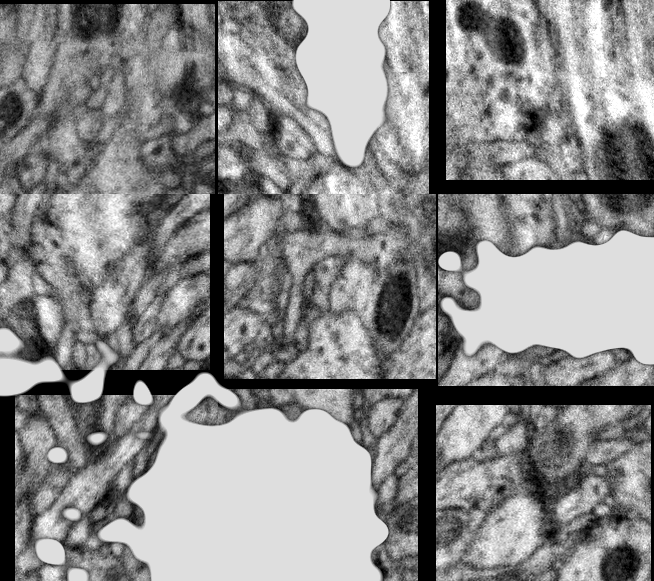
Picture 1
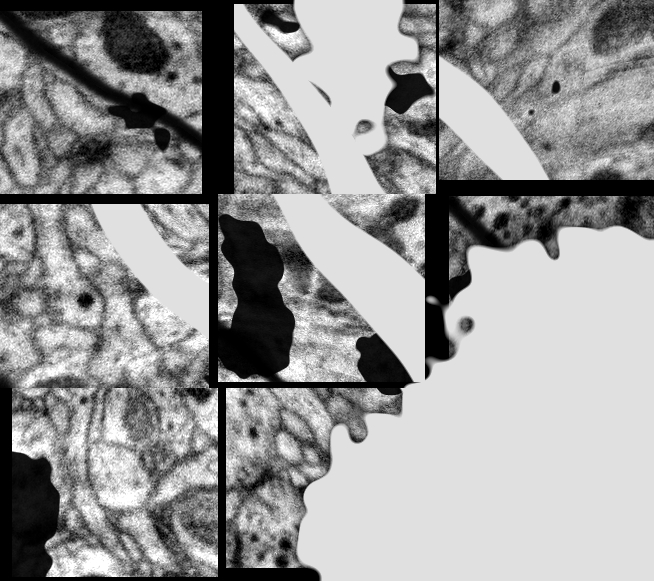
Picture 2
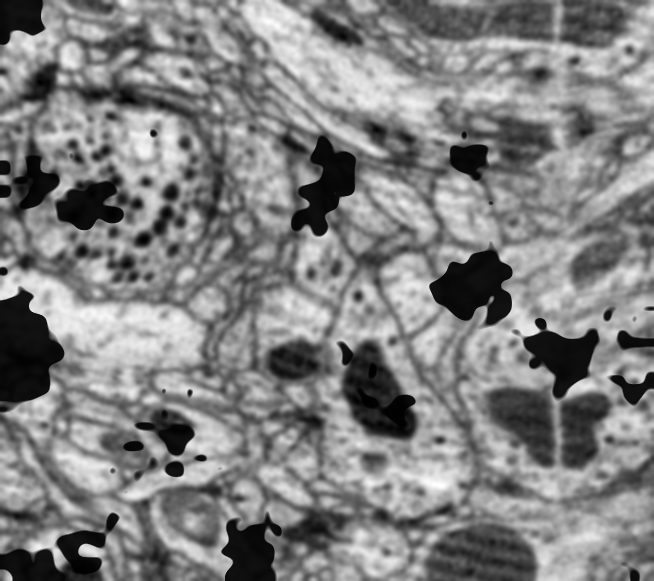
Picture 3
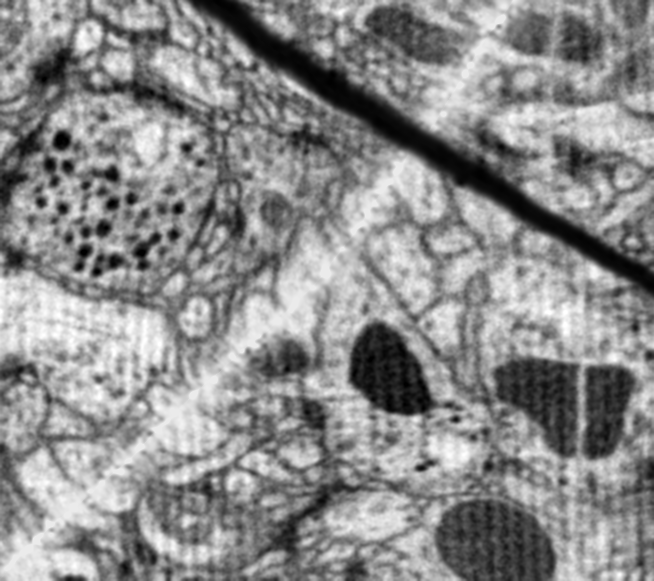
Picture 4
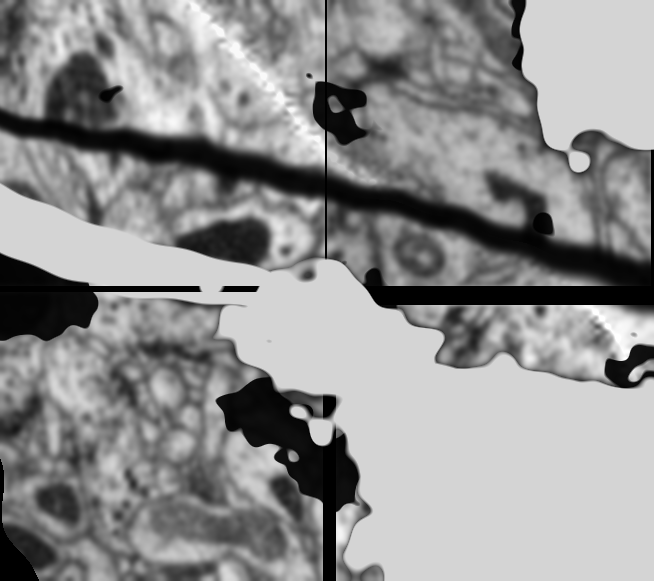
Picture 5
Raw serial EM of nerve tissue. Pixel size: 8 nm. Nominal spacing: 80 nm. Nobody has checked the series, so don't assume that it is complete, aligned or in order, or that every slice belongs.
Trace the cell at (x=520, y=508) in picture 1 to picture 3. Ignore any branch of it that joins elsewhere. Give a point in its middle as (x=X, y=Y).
(x=95, y=475)

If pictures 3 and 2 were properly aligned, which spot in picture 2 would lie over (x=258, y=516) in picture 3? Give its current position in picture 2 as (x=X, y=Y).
(x=27, y=139)

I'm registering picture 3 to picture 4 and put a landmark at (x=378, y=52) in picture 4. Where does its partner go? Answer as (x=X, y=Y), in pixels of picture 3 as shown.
(x=388, y=22)

